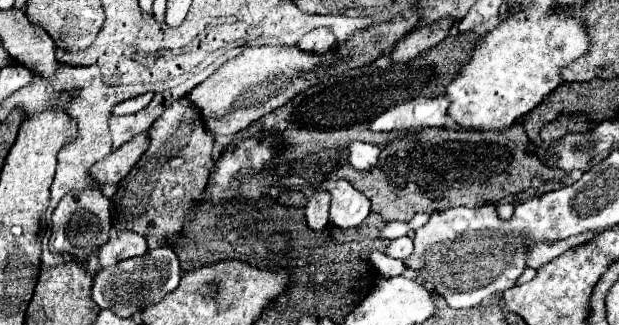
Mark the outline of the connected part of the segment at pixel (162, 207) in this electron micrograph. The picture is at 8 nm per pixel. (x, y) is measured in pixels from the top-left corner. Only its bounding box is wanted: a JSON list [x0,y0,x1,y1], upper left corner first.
[112,96,214,248]

